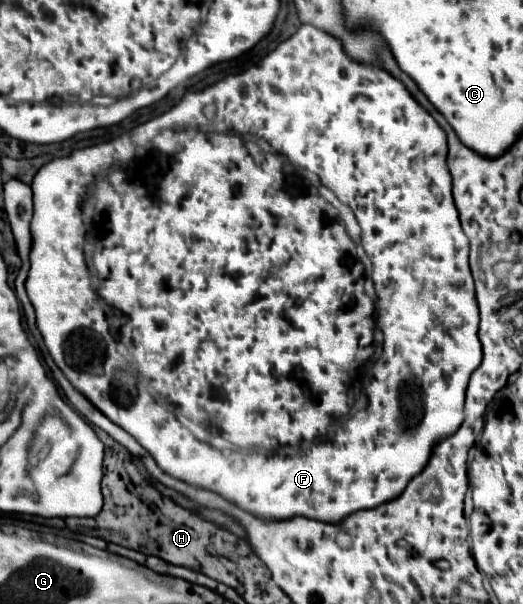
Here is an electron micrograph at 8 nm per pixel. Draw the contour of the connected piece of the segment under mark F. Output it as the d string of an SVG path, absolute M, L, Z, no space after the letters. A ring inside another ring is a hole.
M302 25L288 41L278 45L276 51L266 55L258 65L252 65L238 75L228 75L226 79L204 91L188 93L176 107L172 107L164 115L136 125L112 140L82 148L82 151L74 151L72 157L54 159L36 173L32 181L34 249L30 253L32 267L30 277L26 281L26 291L36 309L36 323L54 363L66 373L70 383L78 391L82 391L82 395L88 397L94 407L98 407L110 421L126 429L140 445L144 445L144 449L156 457L162 471L170 473L172 477L190 481L192 485L214 489L216 493L222 493L226 499L234 501L238 507L250 509L250 513L258 513L258 517L286 519L302 515L326 523L338 523L358 509L372 509L382 501L398 497L398 493L402 493L402 489L408 485L410 477L418 475L426 467L426 461L430 459L430 449L442 437L450 437L450 433L454 433L454 429L458 429L458 425L462 423L468 379L472 371L478 369L478 365L482 363L482 347L478 341L478 303L474 295L474 279L468 265L470 243L460 227L458 211L454 207L450 185L452 177L446 167L446 153L448 145L444 129L412 97L412 93L404 87L402 81L392 77L380 65L368 65L350 59L344 53L342 41L334 35L316 29L314 25ZM297 165L308 169L310 173L316 173L324 187L312 175L308 179L318 191L310 183L306 183L296 173ZM156 171L164 172L160 181L153 181L153 176L158 174ZM88 193L96 197L96 207L108 215L108 233L98 239L98 249L91 255L95 289L92 287L92 275L86 265L83 251L89 242L89 230L84 227L80 214L83 205L88 204ZM146 235L148 239L152 239L152 245L156 243L156 251L152 253L146 253ZM370 261L374 287L370 279L366 279L364 287L364 269L366 273L370 273ZM374 289L378 297L376 313L382 329L375 329L375 334L372 301ZM383 341L384 353L376 361L374 379L366 387L368 407L351 415L352 403L362 393L358 379L364 363L372 355L372 343L380 349ZM118 367L124 369L126 379L114 377L114 371Z

